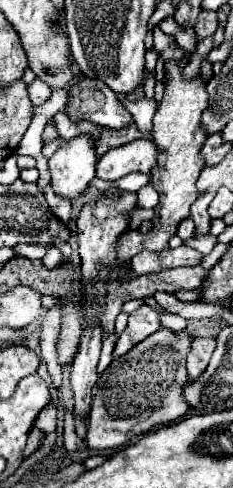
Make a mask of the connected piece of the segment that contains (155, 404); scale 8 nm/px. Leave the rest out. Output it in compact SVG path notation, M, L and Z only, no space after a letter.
M160 329L146 337L142 343L138 343L134 349L130 349L124 357L114 359L108 369L98 377L96 393L92 401L90 411L90 425L88 433L84 437L84 443L88 449L118 449L122 445L128 445L142 437L144 433L152 431L156 425L172 423L174 419L182 417L188 411L186 401L182 399L182 385L188 381L186 373L186 355L190 349L192 337L186 331L174 333L170 329Z

